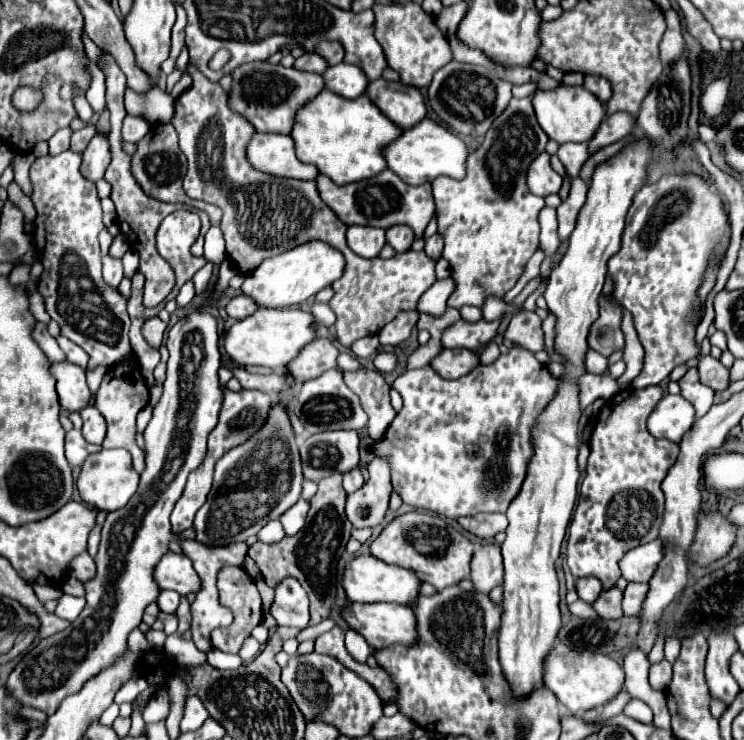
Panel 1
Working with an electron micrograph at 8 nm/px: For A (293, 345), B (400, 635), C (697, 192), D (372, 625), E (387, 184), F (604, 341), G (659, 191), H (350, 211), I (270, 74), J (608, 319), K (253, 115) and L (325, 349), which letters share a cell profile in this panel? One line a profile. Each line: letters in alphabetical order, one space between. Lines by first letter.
A
B D
C G
E H
F J
I K
L

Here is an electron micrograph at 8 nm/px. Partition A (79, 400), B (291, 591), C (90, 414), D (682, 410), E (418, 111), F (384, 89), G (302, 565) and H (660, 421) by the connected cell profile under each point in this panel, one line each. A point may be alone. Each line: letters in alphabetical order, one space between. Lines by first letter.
A
B
C
D H
E F
G

